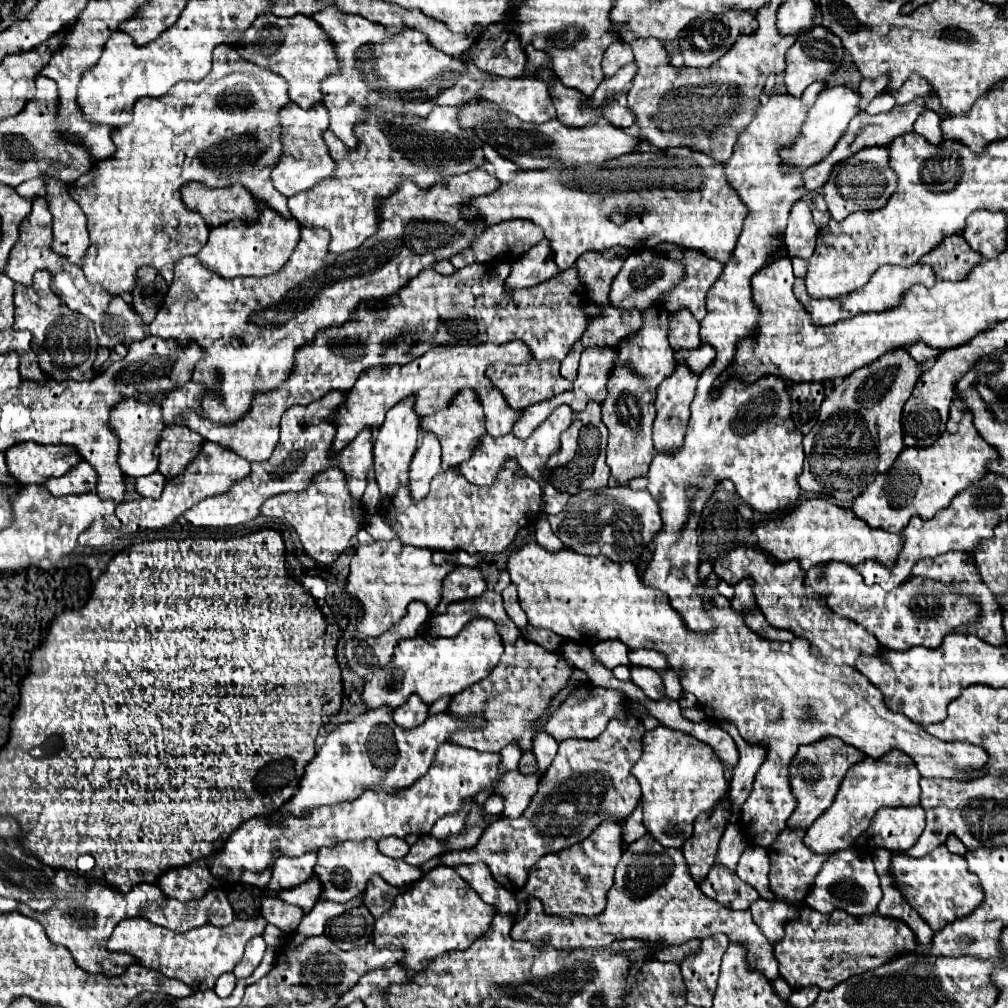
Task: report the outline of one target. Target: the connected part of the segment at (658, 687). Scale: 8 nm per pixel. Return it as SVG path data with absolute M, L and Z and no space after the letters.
M631 669L631 681L637 683L637 687L641 687L643 693L653 701L659 701L665 695L663 681L653 669Z

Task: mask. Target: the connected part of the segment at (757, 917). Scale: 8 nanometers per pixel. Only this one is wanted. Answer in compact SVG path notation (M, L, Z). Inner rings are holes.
M757 899L749 911L753 913L753 921L759 925L759 929L763 931L763 935L775 943L783 939L783 925L787 921L791 921L791 917L795 917L797 907L783 903L783 901L765 901L765 899Z

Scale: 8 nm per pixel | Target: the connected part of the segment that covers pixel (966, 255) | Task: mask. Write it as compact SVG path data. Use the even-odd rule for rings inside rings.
M951 235L943 245L927 253L919 263L929 265L937 281L963 281L983 257L975 253L961 235Z

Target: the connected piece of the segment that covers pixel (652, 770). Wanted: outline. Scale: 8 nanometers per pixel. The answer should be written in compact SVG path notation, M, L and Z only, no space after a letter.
M663 725L645 733L643 755L631 773L643 789L643 823L647 831L661 845L675 849L681 849L683 841L691 837L695 817L711 811L729 789L725 769L707 743Z

